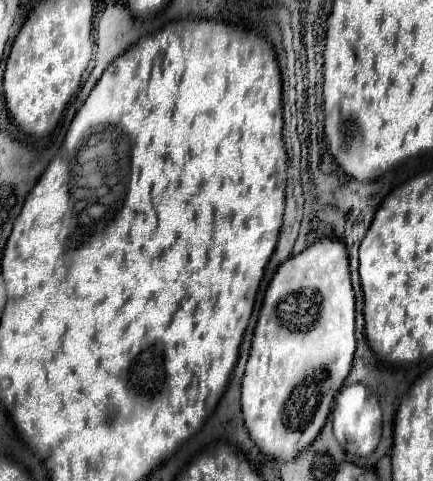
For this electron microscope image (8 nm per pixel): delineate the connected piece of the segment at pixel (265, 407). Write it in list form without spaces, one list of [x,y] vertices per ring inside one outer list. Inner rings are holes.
[[[321,237],[299,255],[289,257],[273,275],[253,331],[241,407],[247,431],[257,447],[281,461],[291,461],[319,435],[335,393],[351,371],[355,355],[355,297],[349,279],[347,249],[339,239]],[[327,371],[327,391],[315,413],[315,433],[291,433],[283,425],[283,405],[291,391],[311,373]]]

